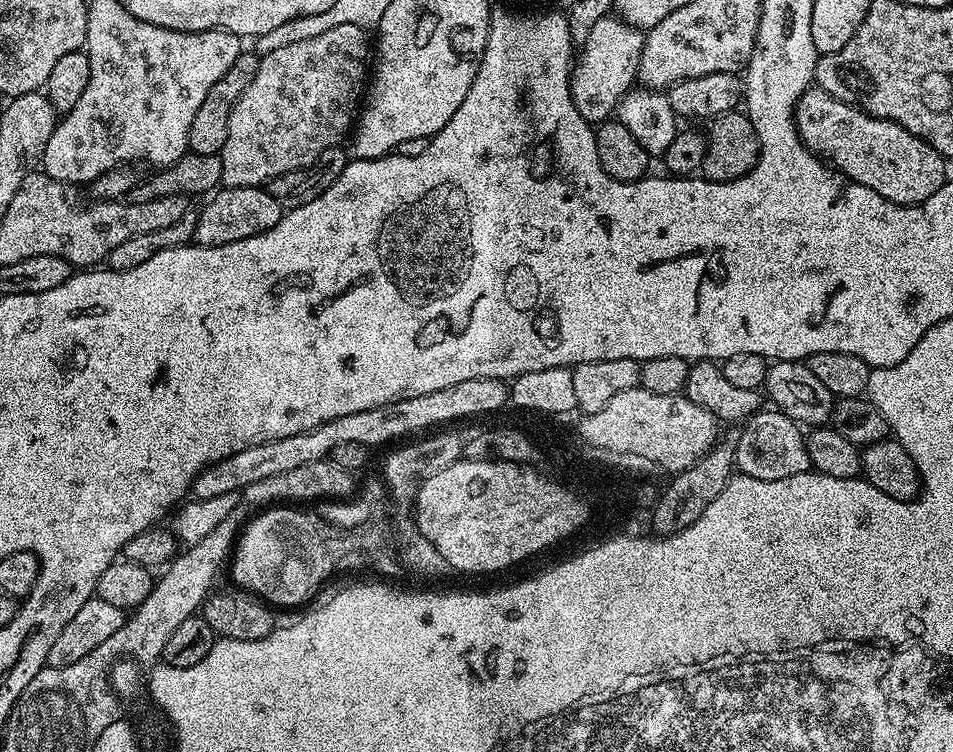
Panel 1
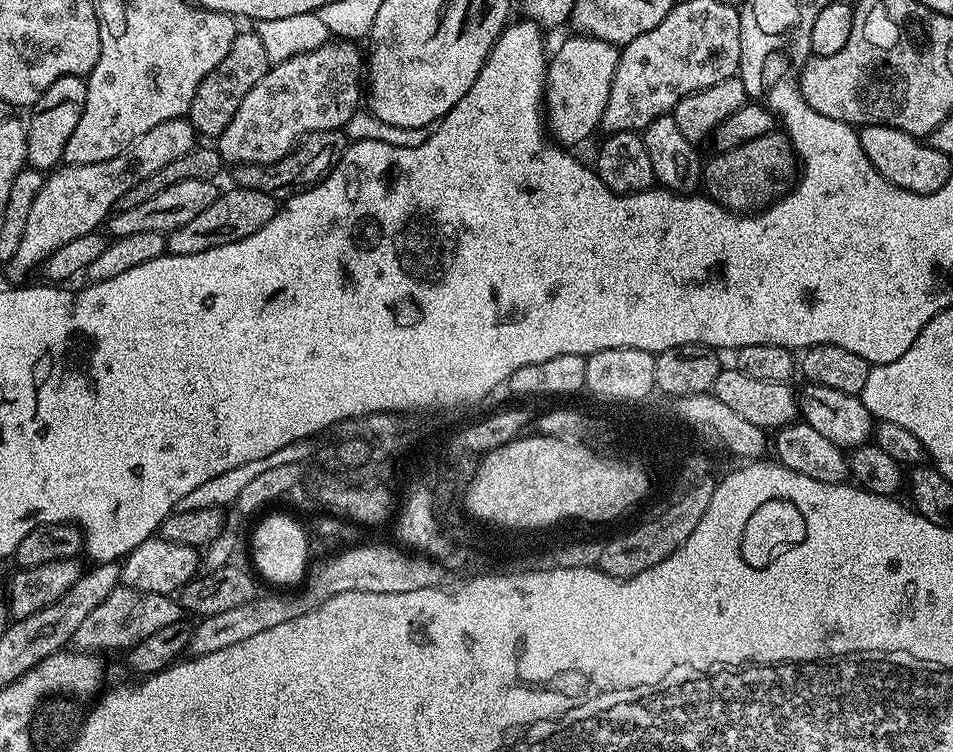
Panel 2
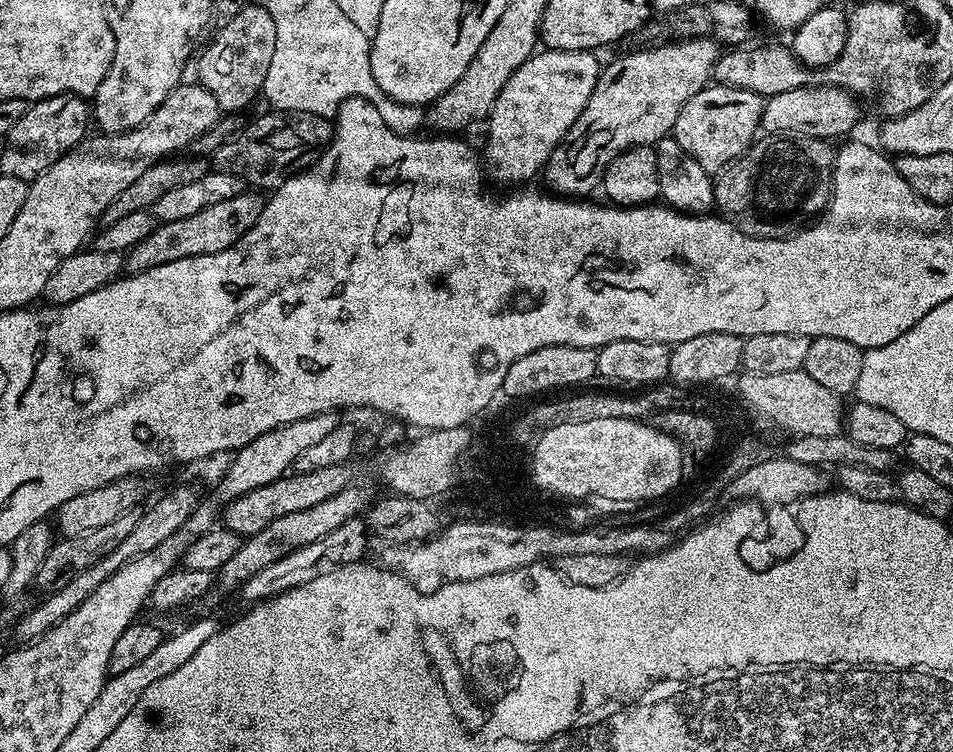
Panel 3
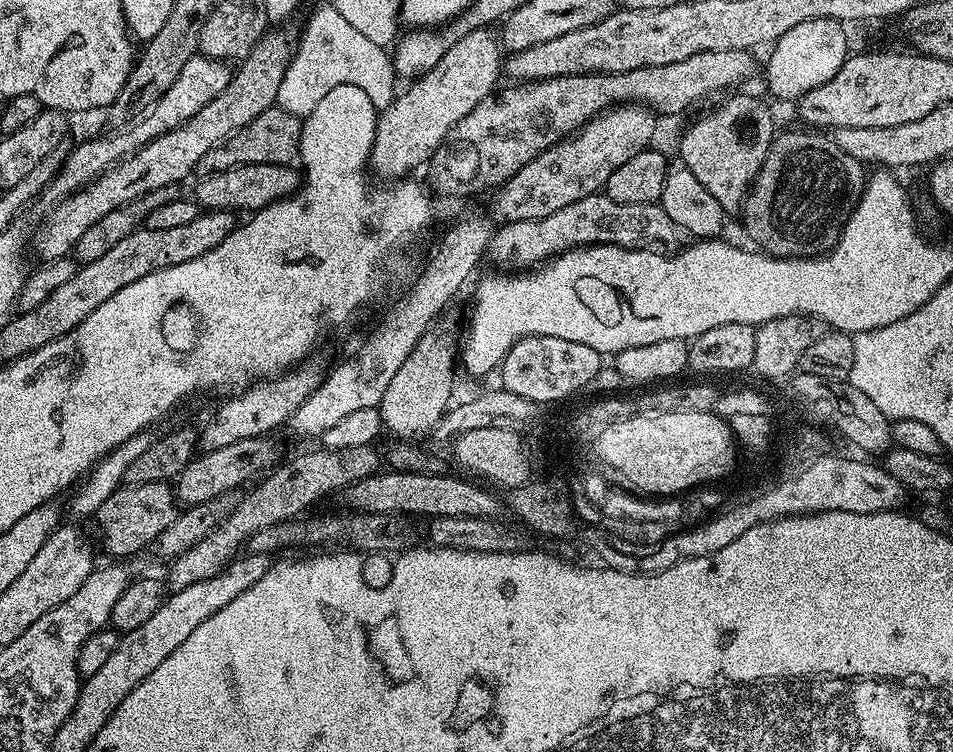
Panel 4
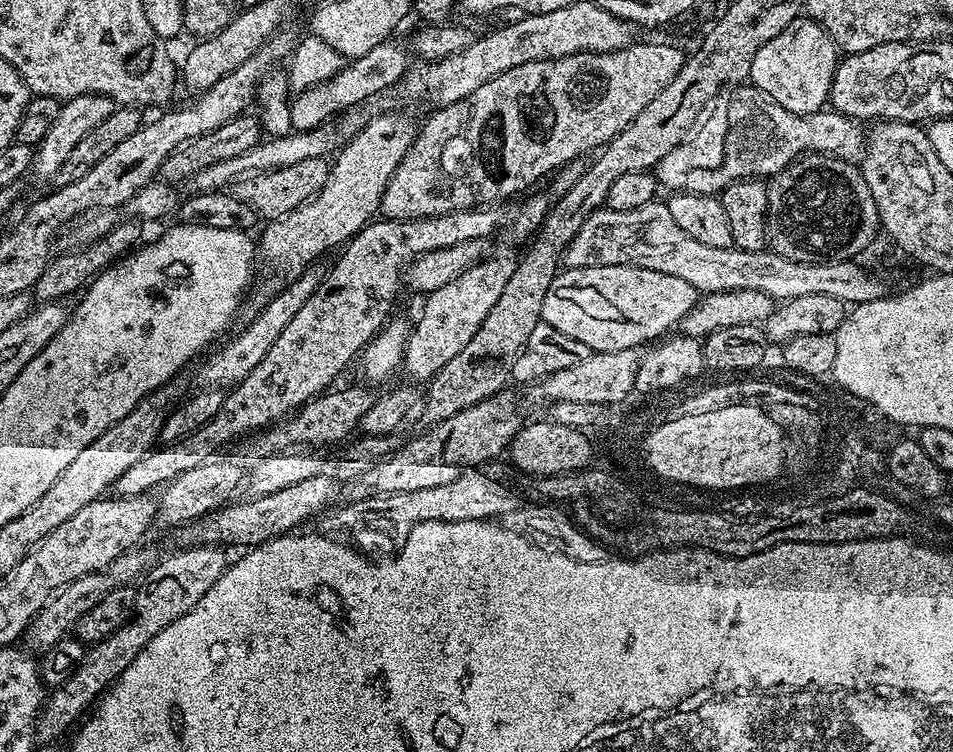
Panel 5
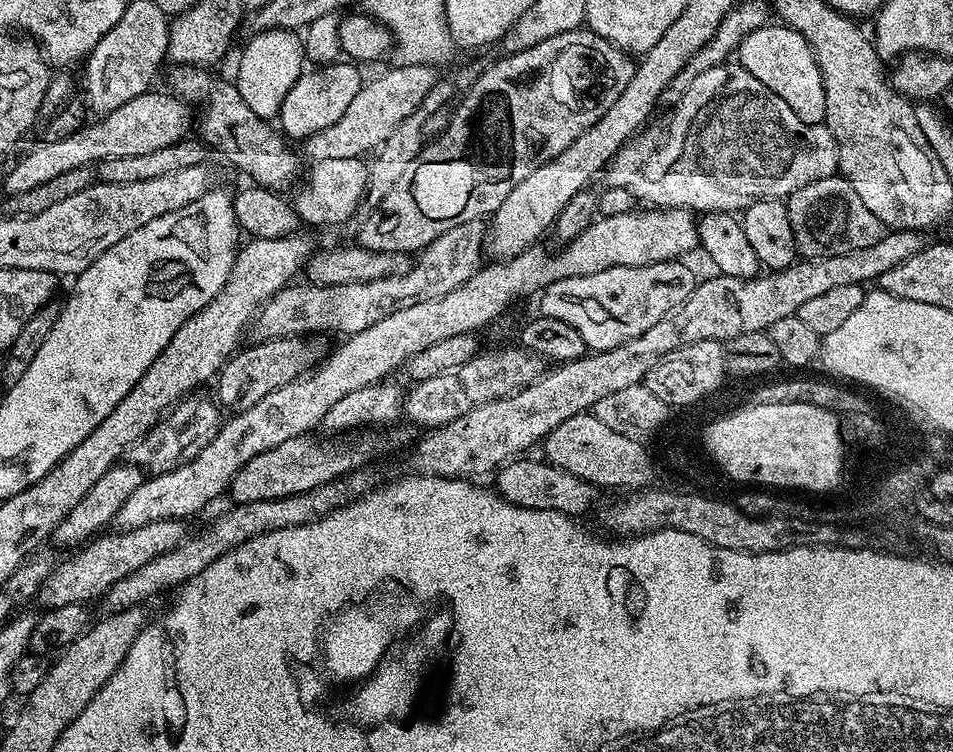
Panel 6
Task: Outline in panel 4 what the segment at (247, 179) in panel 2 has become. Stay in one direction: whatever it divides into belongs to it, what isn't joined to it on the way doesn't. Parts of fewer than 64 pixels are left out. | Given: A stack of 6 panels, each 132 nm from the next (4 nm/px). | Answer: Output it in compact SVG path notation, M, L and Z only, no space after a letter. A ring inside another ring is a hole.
M279 106L270 107L262 114L258 114L258 118L254 118L254 122L242 126L242 130L238 130L218 146L214 146L214 150L207 151L202 160L198 162L195 175L203 178L251 164L291 165L300 155L301 123L301 117L288 113L286 109Z

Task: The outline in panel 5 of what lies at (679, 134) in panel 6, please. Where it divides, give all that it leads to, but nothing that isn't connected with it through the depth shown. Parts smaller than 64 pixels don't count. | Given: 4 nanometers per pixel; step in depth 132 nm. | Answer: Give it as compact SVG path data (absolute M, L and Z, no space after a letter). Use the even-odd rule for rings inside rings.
M744 82L739 86L729 87L727 90L720 93L711 105L710 111L699 121L698 127L689 135L687 140L683 140L680 145L674 150L670 150L670 154L666 154L666 158L662 158L662 162L658 162L654 169L654 175L661 189L668 188L669 193L673 192L693 192L694 194L702 194L703 196L716 196L717 194L729 188L731 184L736 184L739 180L755 180L757 178L771 178L777 176L784 171L789 164L795 160L801 159L808 154L831 154L840 160L851 160L859 162L864 158L864 146L866 143L866 132L857 121L851 120L849 116L844 116L842 113L835 110L821 110L811 112L809 116L799 116L790 110L786 110L778 102L774 102L768 97L761 88L753 86L751 83Z

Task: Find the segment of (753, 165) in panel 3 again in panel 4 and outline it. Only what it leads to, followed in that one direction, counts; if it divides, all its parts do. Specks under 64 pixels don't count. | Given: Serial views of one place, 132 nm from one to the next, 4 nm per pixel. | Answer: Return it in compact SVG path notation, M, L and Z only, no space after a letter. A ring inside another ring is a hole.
M784 132L773 139L766 158L756 175L756 181L744 199L742 217L744 232L753 240L759 251L770 256L799 256L815 258L835 248L850 214L858 206L864 193L866 168L860 161L850 158L840 150L835 139L824 134L808 132ZM808 156L828 156L825 160L808 160Z

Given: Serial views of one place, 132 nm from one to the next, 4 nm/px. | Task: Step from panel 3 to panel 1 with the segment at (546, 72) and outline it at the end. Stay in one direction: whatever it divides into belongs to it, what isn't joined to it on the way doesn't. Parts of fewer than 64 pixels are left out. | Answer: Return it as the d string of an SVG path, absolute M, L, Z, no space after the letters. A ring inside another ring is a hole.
M615 14L603 16L594 22L590 34L582 41L584 53L581 56L579 53L570 73L572 101L578 114L582 114L588 124L595 126L609 119L620 99L637 83L644 37L641 29L630 26Z

